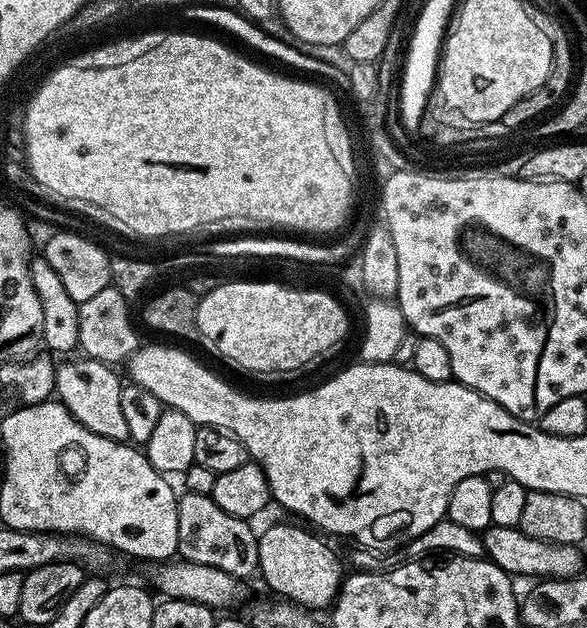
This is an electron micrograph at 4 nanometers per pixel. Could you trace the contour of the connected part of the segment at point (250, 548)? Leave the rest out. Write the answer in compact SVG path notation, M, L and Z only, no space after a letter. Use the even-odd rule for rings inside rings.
M185 492L176 502L178 507L178 553L183 560L216 567L239 579L248 579L259 570L257 530L252 530L243 517L226 515L214 499L206 495Z

